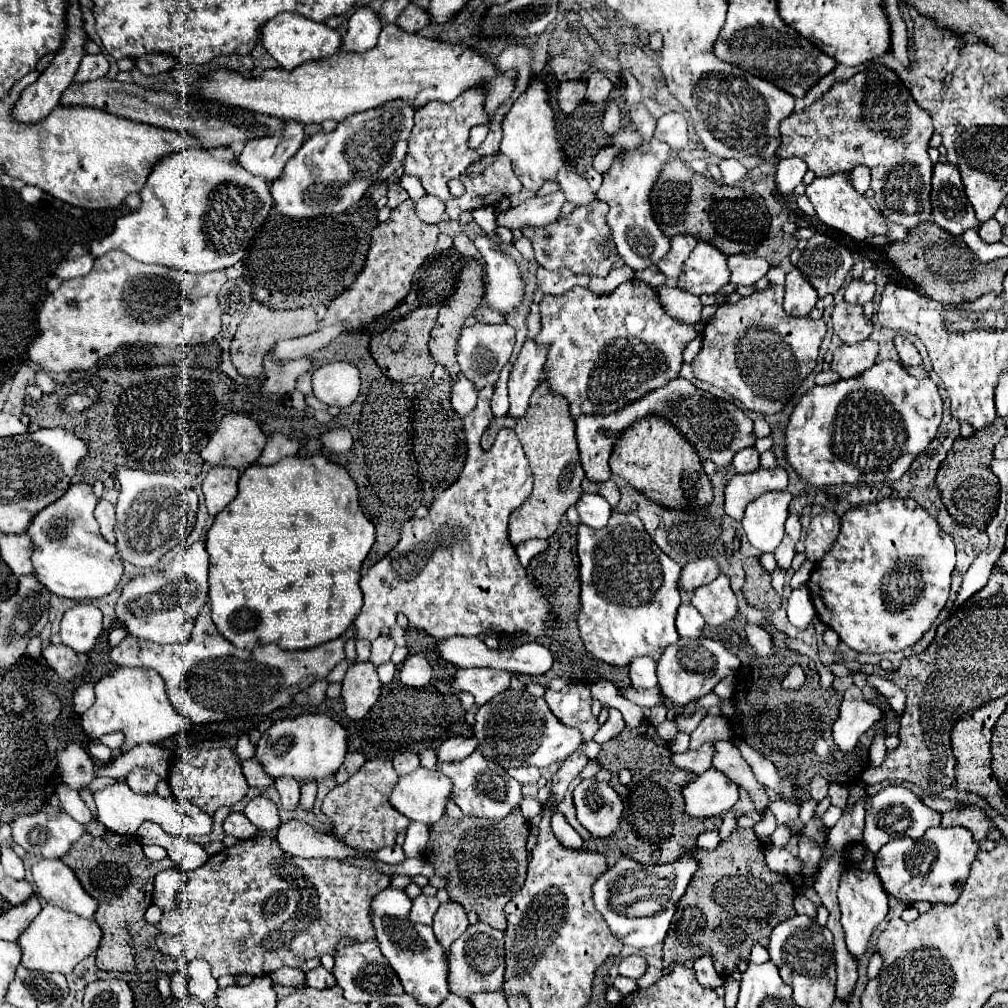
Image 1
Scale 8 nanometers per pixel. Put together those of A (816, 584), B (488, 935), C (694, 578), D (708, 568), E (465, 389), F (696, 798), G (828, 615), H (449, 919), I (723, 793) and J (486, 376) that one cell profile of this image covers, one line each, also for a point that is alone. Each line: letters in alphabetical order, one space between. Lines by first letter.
A G
B
C D
E
F I
H
J

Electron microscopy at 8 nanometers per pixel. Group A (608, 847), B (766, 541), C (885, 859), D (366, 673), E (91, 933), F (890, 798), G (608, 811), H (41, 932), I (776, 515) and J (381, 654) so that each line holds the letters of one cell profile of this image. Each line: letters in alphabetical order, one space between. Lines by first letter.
A
B I
C
D
E H
F
G
J

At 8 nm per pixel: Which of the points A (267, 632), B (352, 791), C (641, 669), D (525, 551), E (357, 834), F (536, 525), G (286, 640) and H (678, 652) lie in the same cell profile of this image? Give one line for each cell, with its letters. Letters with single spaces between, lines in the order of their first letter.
A G
B E
C
D
F
H

